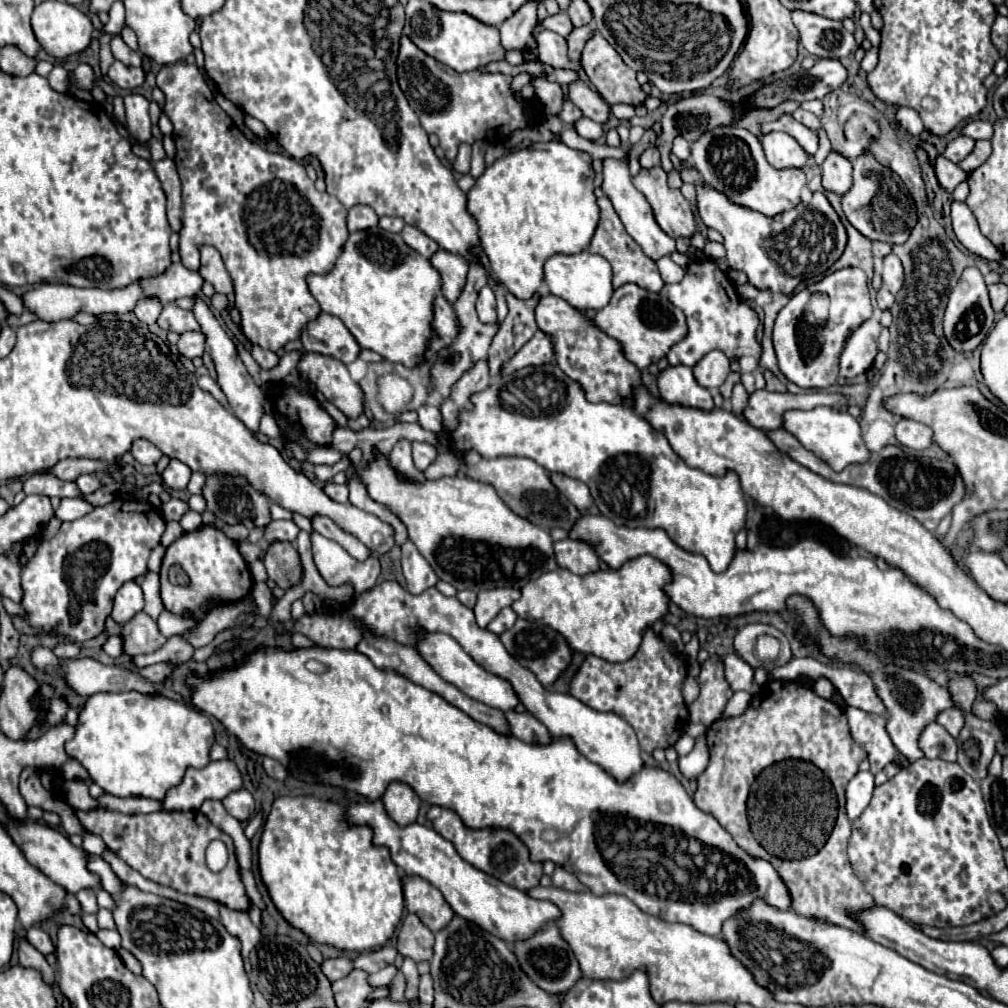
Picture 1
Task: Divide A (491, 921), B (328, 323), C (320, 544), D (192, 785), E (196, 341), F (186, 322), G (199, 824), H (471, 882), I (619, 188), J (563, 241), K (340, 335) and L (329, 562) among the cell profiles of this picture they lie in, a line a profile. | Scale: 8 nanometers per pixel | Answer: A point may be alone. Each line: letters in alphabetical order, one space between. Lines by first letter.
A H
B K
C L
D
E
F
G
I
J

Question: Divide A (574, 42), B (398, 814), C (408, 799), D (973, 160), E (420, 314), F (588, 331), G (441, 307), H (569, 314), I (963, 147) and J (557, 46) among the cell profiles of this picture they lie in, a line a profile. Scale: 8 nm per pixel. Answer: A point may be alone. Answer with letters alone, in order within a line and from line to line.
A
B C
D
E
F H
G
I
J

